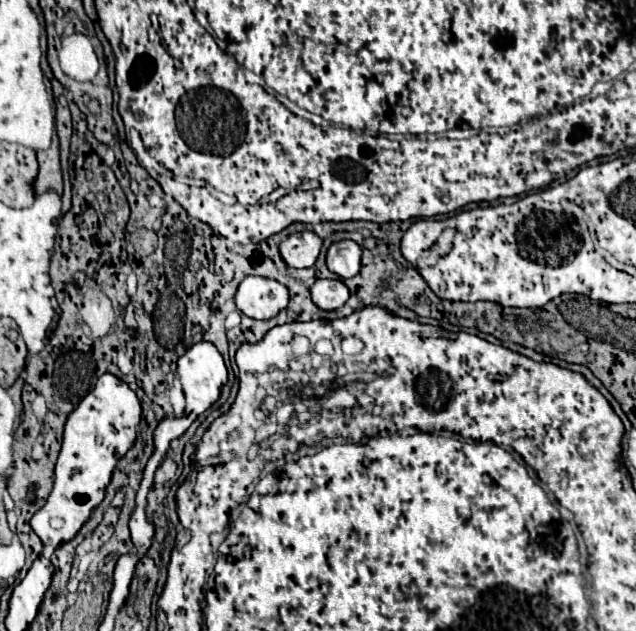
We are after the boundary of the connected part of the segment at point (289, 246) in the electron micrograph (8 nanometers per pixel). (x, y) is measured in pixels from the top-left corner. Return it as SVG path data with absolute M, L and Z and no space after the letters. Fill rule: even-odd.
M302 231L280 243L280 255L290 267L312 267L322 247L322 239L314 231Z

